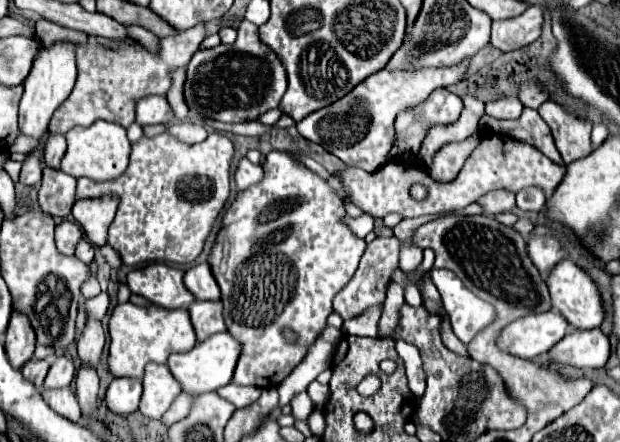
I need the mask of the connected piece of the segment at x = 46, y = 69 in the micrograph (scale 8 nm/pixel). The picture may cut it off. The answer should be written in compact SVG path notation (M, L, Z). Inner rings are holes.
M58 41L50 49L40 49L30 75L24 79L24 95L20 101L20 129L24 135L42 139L54 111L68 99L76 83L76 53L68 41Z

